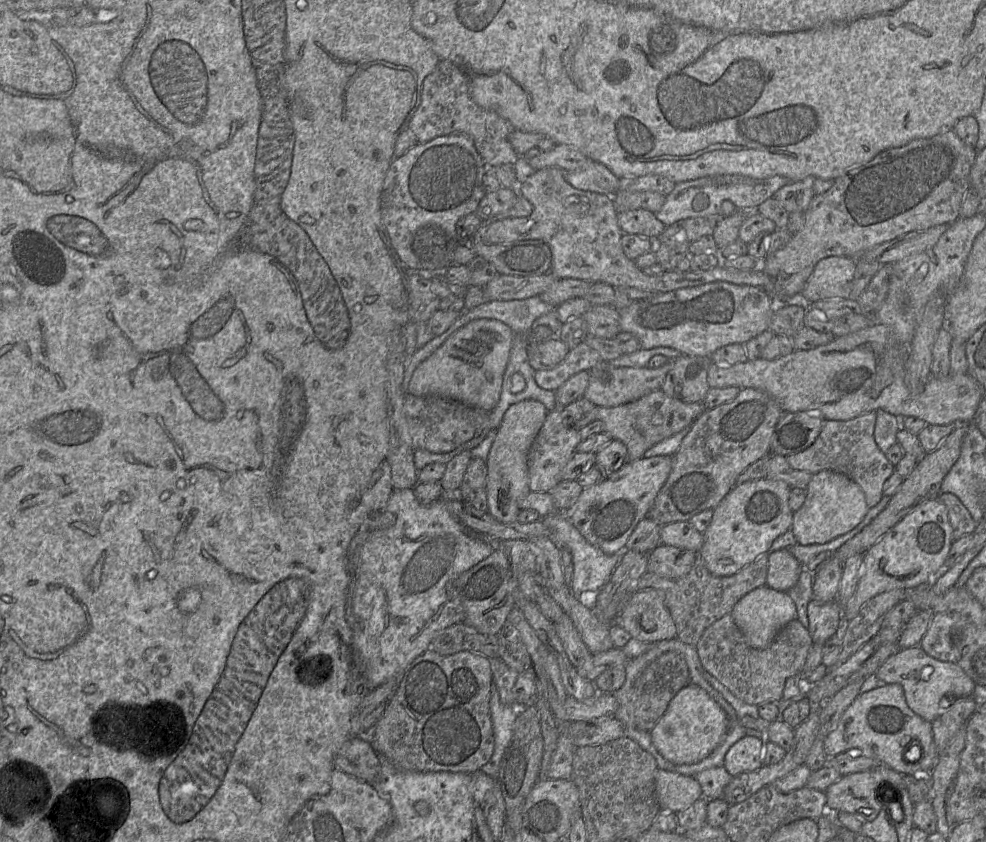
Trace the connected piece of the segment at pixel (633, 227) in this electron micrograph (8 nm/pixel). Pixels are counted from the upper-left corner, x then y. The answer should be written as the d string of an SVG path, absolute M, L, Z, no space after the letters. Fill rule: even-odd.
M646 209L620 212L617 218L623 233L636 234L651 240L657 239L666 229L656 215Z

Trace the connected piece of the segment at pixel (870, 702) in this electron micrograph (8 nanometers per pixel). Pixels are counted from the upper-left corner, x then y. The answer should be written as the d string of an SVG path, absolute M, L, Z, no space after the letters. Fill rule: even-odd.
M898 683L886 684L870 691L860 693L853 703L843 713L837 727L824 741L825 752L828 757L859 749L865 755L875 758L904 776L918 776L921 770L919 763L911 760L915 753L924 746L927 756L927 770L923 775L930 775L938 763L938 752L933 741L932 722L928 722L913 712L907 705L903 687Z

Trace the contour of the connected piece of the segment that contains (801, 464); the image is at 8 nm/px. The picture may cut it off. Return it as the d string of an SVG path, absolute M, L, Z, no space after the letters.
M875 411L846 421L824 420L814 443L804 451L788 456L787 462L793 469L807 471L812 475L822 470L845 474L862 489L868 507L873 507L880 502L884 495L884 484L895 471L895 466L889 462L874 440L875 424Z

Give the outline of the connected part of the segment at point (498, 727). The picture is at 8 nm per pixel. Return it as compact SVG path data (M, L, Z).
M494 680L490 699L490 711L495 739L495 749L490 761L480 770L488 776L496 779L500 763L506 749L511 743L514 734L514 724L519 713L517 708L501 703Z

